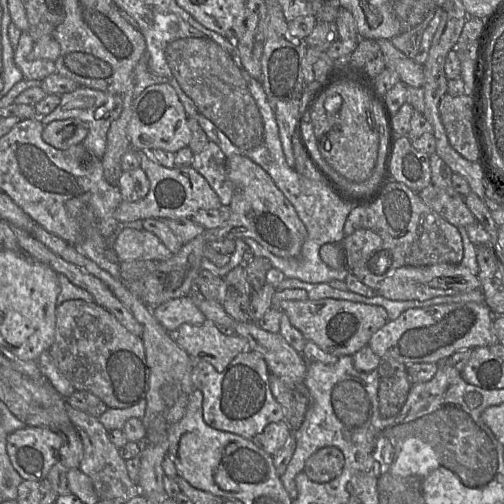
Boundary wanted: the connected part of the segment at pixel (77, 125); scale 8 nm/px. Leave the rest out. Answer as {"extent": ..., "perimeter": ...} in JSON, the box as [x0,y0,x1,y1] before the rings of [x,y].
{"extent":[42,119,88,150],"perimeter":[[[79,119],[54,120],[44,126],[42,138],[54,148],[65,150],[82,143],[88,131],[88,124]]]}

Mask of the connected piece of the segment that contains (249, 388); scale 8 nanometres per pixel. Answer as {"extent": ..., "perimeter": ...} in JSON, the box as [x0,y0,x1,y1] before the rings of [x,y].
{"extent":[192,352,285,440],"perimeter":[[[241,352],[221,373],[209,362],[197,360],[192,370],[192,383],[194,388],[203,394],[203,419],[214,429],[238,434],[251,440],[268,424],[285,419],[283,407],[276,401],[270,389],[267,363],[256,352]]]}

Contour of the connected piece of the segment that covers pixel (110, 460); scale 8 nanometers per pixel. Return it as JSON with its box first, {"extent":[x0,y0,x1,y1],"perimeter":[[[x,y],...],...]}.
{"extent":[66,404,141,503],"perimeter":[[[66,404],[66,412],[71,424],[78,432],[83,444],[83,457],[79,469],[92,481],[99,500],[119,500],[123,503],[141,494],[138,484],[131,481],[126,461],[121,458],[118,448],[110,441],[108,431],[101,422],[78,409]]]}

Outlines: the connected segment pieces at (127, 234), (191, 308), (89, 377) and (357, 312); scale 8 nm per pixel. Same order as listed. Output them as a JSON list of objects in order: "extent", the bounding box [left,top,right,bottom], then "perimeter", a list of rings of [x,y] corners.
[{"extent":[113,228,173,261],"perimeter":[[[125,228],[117,236],[113,248],[119,261],[156,260],[165,261],[173,253],[152,232],[145,229]]]},{"extent":[151,295,207,334],"perimeter":[[[190,295],[168,300],[151,309],[154,317],[171,334],[184,323],[200,325],[207,321]]]},{"extent":[48,299,150,409],"perimeter":[[[71,299],[56,308],[55,339],[48,350],[59,371],[76,391],[88,391],[99,397],[108,408],[123,409],[145,399],[150,371],[142,338],[128,331],[107,309],[96,302]]]},{"extent":[277,298,388,357],"perimeter":[[[331,298],[319,300],[283,300],[277,306],[289,318],[290,323],[298,329],[306,339],[315,343],[322,351],[329,353],[336,357],[352,356],[368,342],[372,335],[383,327],[388,321],[388,314],[386,310],[377,305],[367,305],[363,303],[355,303],[345,300],[337,300]]]}]

